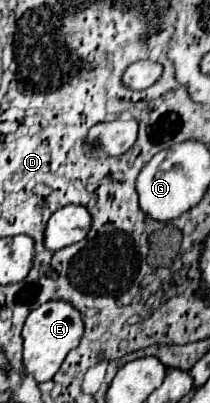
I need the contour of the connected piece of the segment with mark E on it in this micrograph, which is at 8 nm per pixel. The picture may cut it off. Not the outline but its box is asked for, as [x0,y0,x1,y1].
[22,300,84,384]

